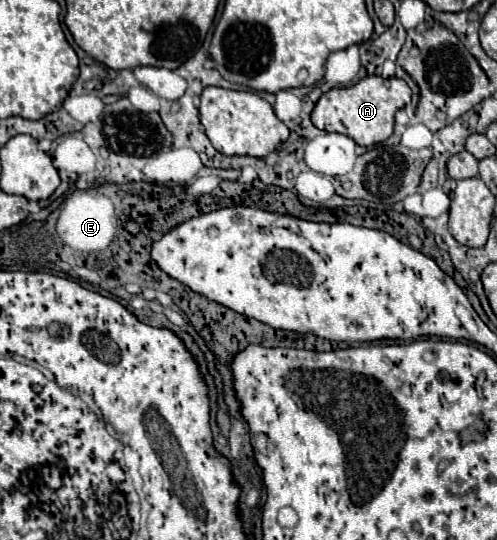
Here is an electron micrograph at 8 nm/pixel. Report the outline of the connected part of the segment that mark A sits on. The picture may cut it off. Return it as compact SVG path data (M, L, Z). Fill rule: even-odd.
M380 75L364 77L352 87L326 91L312 111L312 123L318 129L342 133L358 145L370 147L386 141L394 131L394 113L410 103L410 87L402 79L384 79Z

